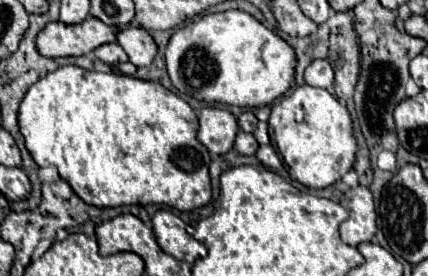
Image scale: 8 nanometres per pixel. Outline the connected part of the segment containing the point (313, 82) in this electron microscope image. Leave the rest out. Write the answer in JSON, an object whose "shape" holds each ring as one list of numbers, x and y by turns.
{"shape":[[314,60,306,72,304,72,304,80,310,86,320,86,320,88,328,88,334,82,334,70,326,60]]}

